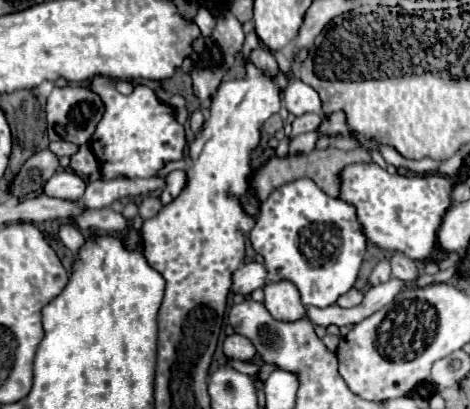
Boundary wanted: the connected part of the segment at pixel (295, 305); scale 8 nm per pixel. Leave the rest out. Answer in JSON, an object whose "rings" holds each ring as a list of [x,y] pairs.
{"rings":[[[287,280],[267,284],[263,304],[271,312],[271,316],[281,322],[295,322],[307,316],[307,308],[299,298],[297,286]]]}

